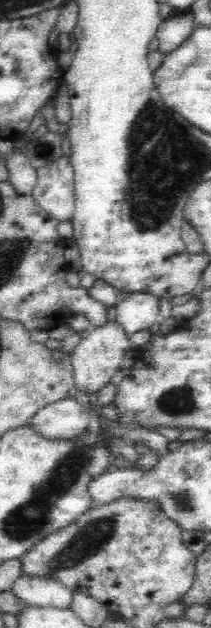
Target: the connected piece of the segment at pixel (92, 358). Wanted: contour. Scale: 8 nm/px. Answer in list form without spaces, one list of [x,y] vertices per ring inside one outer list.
[[[106,321],[104,324],[92,326],[87,336],[80,338],[71,356],[77,388],[90,394],[98,393],[104,385],[110,383],[114,372],[122,366],[126,352],[131,349],[133,348],[128,340],[128,333],[124,332],[118,321]]]

